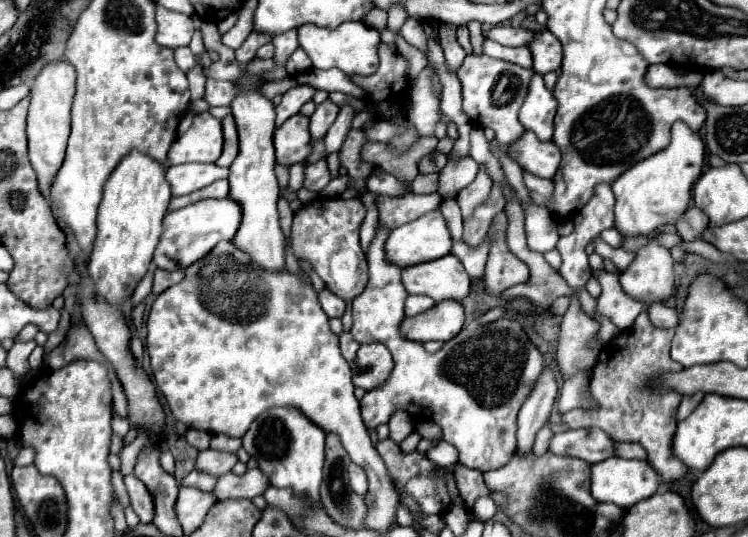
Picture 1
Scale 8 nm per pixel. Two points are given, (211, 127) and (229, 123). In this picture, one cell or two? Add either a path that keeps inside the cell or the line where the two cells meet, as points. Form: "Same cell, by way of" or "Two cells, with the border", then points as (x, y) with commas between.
Two cells, with the border (215, 163), (221, 157), (224, 146), (222, 121)

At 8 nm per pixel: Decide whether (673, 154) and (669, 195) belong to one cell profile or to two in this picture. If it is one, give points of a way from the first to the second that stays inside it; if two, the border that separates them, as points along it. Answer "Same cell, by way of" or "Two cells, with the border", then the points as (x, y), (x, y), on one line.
Same cell, by way of (669, 182)

